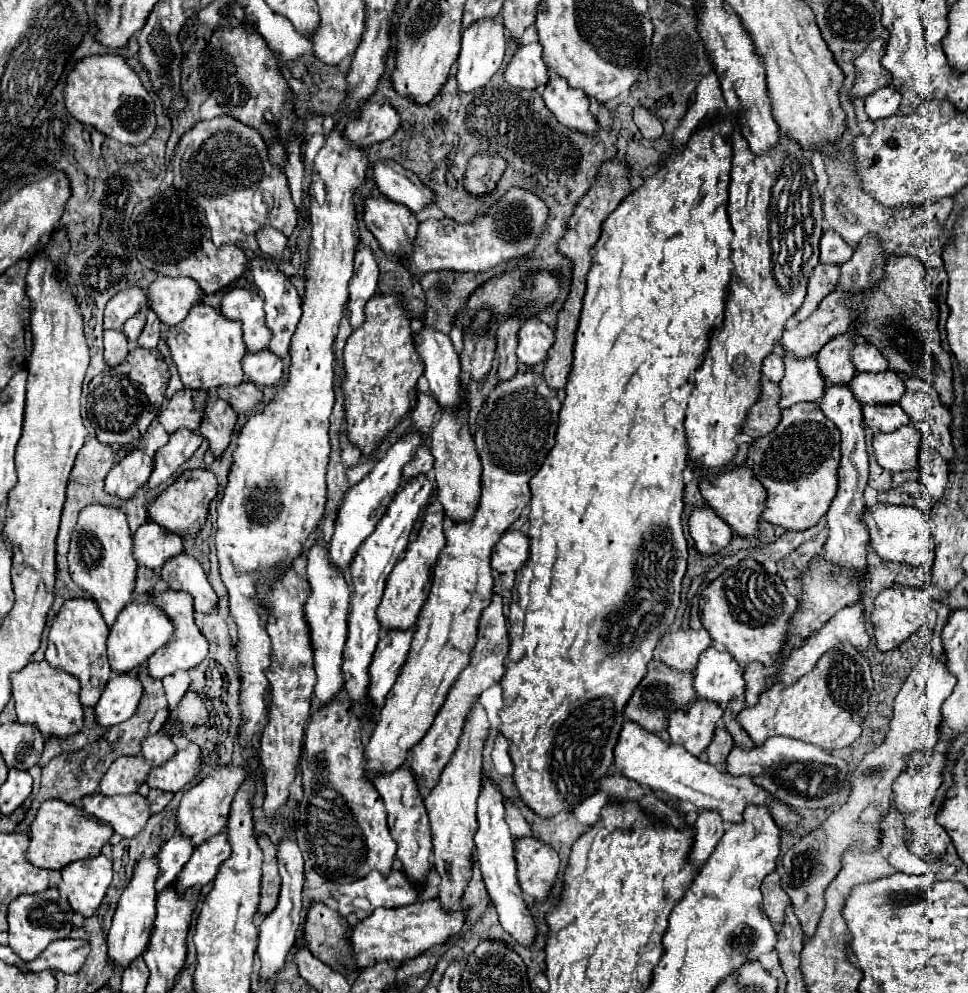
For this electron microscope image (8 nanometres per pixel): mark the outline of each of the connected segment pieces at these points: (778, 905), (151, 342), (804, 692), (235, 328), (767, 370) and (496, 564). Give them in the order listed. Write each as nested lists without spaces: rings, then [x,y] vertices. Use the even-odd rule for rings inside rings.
[[[776,872],[764,878],[762,894],[764,894],[764,914],[776,926],[776,930],[780,930],[784,924],[784,912],[790,906],[790,896],[782,890],[780,876]]]
[[[150,308],[146,310],[146,316],[148,316],[148,322],[146,322],[146,326],[144,326],[144,330],[142,330],[140,338],[138,338],[138,344],[152,350],[160,342],[160,326],[162,326],[162,322],[156,316],[156,312],[152,312]]]
[[[842,644],[838,650],[826,652],[814,670],[802,676],[796,684],[788,688],[774,684],[766,690],[756,706],[744,708],[738,714],[738,724],[750,734],[756,746],[772,736],[790,736],[832,752],[850,746],[860,736],[872,690],[874,682],[868,660],[852,644]]]
[[[208,304],[194,306],[184,322],[170,328],[168,346],[184,388],[210,390],[218,386],[242,384],[246,378],[240,364],[240,360],[248,352],[242,340],[242,324],[228,320]]]
[[[770,354],[762,364],[762,376],[772,382],[780,382],[784,376],[784,358]]]
[[[506,530],[492,552],[492,568],[500,574],[518,572],[528,560],[528,534],[520,530]]]

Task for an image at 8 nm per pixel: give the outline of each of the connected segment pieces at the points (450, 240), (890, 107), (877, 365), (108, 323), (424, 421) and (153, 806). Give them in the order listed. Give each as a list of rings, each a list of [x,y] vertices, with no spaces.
[[[512,186],[486,214],[476,214],[472,220],[460,224],[452,218],[426,220],[420,224],[414,242],[414,256],[410,270],[456,270],[456,272],[486,272],[506,262],[526,258],[540,242],[542,232],[548,228],[550,210],[534,192]]]
[[[892,86],[880,88],[866,98],[866,112],[868,112],[870,120],[894,116],[900,108],[900,100],[902,100],[900,92],[896,92]]]
[[[860,344],[852,350],[852,360],[858,372],[884,372],[888,370],[886,356],[874,344]]]
[[[140,286],[128,288],[118,292],[104,310],[104,328],[116,328],[120,330],[128,318],[132,318],[136,312],[144,310],[148,306],[146,290]]]
[[[420,392],[418,394],[418,404],[416,410],[412,414],[412,428],[424,432],[430,432],[430,424],[432,424],[432,416],[438,410],[438,404],[434,400],[434,396],[430,392]]]
[[[150,790],[148,794],[148,800],[150,800],[150,810],[156,814],[156,812],[162,812],[164,806],[172,800],[172,792],[164,792],[164,790]]]

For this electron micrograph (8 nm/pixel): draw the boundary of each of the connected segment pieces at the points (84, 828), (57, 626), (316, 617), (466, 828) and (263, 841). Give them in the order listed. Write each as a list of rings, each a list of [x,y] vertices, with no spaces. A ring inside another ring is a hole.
[[[46,800],[30,826],[30,834],[32,842],[26,852],[26,858],[38,868],[62,870],[70,862],[98,856],[102,848],[110,842],[114,832],[110,824],[104,824],[94,816],[88,816],[88,812],[84,812],[84,808],[80,806],[64,804],[62,800]]]
[[[88,598],[68,600],[52,622],[48,634],[46,662],[80,680],[82,706],[94,706],[96,700],[100,700],[100,692],[106,688],[106,682],[112,674],[112,668],[108,664],[108,654],[106,654],[106,638],[108,638],[108,626],[104,624],[98,606]]]
[[[314,542],[304,550],[308,558],[308,582],[310,582],[310,596],[306,600],[304,612],[308,616],[312,646],[314,646],[314,670],[318,682],[314,686],[314,708],[328,704],[338,690],[344,686],[342,678],[342,652],[348,636],[348,608],[350,608],[350,590],[344,582],[340,570],[332,568],[328,562],[328,544]]]
[[[480,702],[474,704],[470,710],[458,748],[452,754],[450,762],[440,774],[440,780],[430,796],[424,798],[430,826],[432,826],[432,844],[434,844],[434,864],[436,872],[440,874],[442,882],[438,886],[440,904],[444,910],[454,908],[462,892],[470,880],[470,868],[472,868],[472,850],[474,850],[474,834],[476,834],[476,800],[482,792],[482,746],[488,736],[488,718]]]
[[[258,836],[258,844],[264,852],[264,866],[262,866],[262,898],[258,912],[268,914],[276,908],[276,900],[280,896],[280,874],[276,864],[276,846],[270,842],[268,836]]]

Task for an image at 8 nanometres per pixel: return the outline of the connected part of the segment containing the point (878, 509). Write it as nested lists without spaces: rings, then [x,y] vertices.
[[[874,504],[862,512],[862,522],[868,528],[868,546],[882,558],[890,562],[904,562],[912,566],[932,566],[934,564],[934,544],[932,532],[926,524],[922,510],[914,506],[888,506]]]

